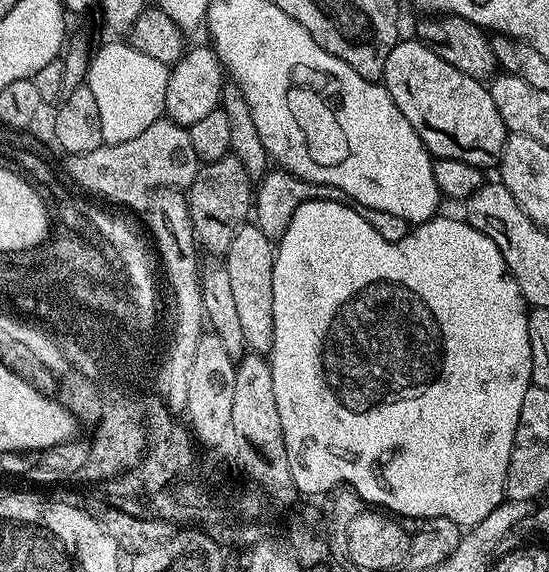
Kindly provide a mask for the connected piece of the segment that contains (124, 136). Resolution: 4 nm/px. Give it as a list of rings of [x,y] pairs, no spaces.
[[[106,44],[98,53],[90,57],[90,68],[87,70],[85,87],[92,90],[96,97],[96,107],[100,110],[100,134],[107,144],[119,144],[136,138],[136,134],[144,134],[152,122],[163,119],[166,111],[166,91],[170,68],[164,62],[156,62],[156,58],[148,58],[133,46],[117,48],[114,44]]]

